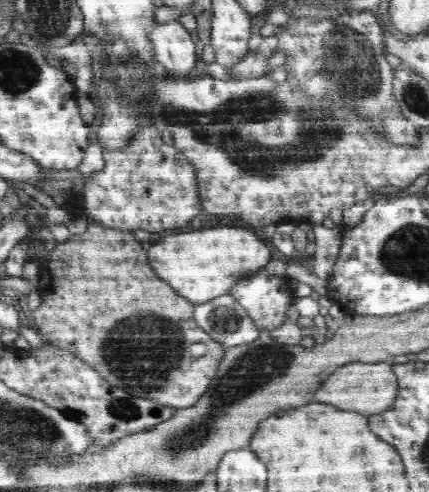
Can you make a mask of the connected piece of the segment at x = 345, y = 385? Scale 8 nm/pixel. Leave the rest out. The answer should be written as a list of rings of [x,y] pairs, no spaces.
[[[390,361],[352,362],[331,373],[327,381],[323,381],[319,391],[313,393],[313,401],[334,405],[347,411],[355,411],[368,417],[387,411],[393,405],[397,392],[398,379]]]

